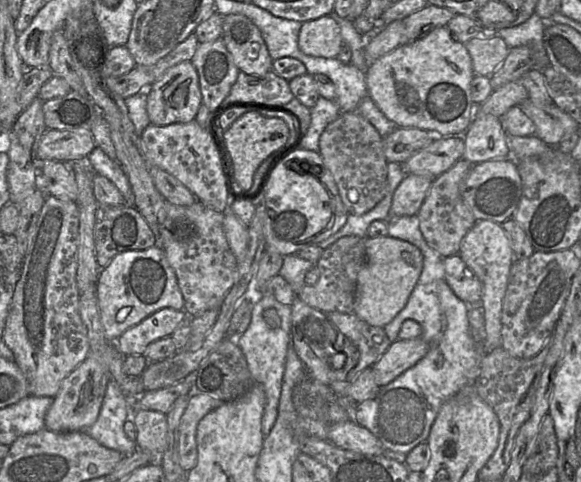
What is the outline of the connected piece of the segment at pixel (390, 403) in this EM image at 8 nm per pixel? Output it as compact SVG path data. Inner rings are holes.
M389 162L387 164L387 169L388 185L383 199L373 209L365 214L349 214L346 223L339 231L318 244L313 245L317 245L320 248L325 249L344 236L354 235L360 238L366 238L368 237L369 225L373 221L385 220L387 221L388 236L398 238L415 245L419 248L423 255L422 272L412 293L409 296L405 307L390 323L384 327L384 330L390 341L393 342L399 339L399 331L403 321L406 319L413 319L421 325L421 337L429 344L429 351L414 366L404 371L387 385L380 387L378 394L374 398L360 403L354 409L354 421L357 424L367 428L382 443L384 447L384 454L382 455L396 458L398 461L405 463L406 455L419 443L427 441L431 427L443 403L454 396L467 384L474 384L475 379L480 374L483 357L487 353L485 353L484 347L482 346L482 348L480 348L473 339L468 320L469 306L464 301L459 299L448 285L445 278L444 259L425 241L419 228L418 216L391 216L390 208L394 191L406 174L402 165L396 162Z

